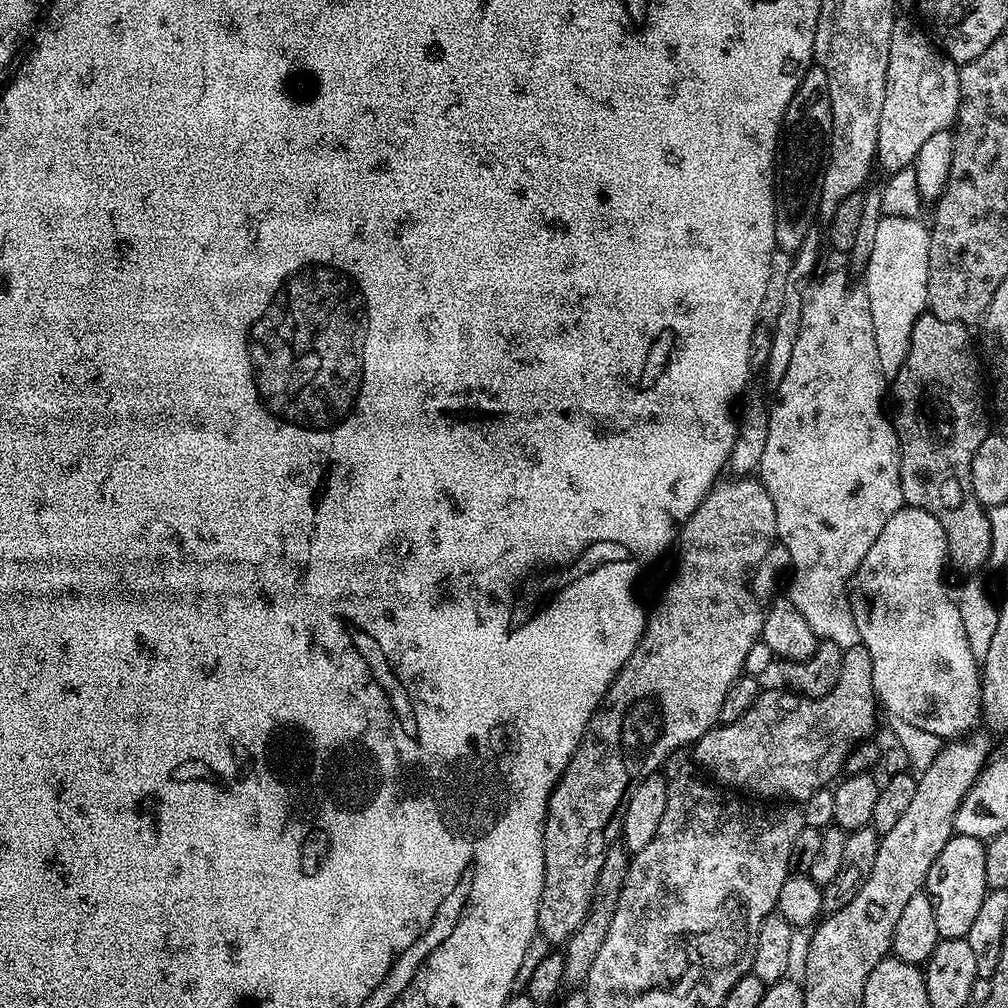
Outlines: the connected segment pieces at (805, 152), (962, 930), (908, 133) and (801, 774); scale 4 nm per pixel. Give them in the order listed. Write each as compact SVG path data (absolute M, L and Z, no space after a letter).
M813 66L802 78L794 98L790 98L776 149L774 238L781 253L795 254L820 216L822 178L826 178L826 166L830 162L831 141L830 82L826 78L826 70Z
M953 834L942 854L934 858L928 876L924 879L924 888L934 906L934 922L938 922L938 934L941 940L963 940L968 935L970 925L982 906L990 889L986 882L985 841Z
M898 16L894 22L893 29L890 30L890 55L886 72L886 97L883 99L882 113L878 126L878 146L876 147L877 165L879 167L881 165L884 169L886 169L886 172L890 174L893 172L900 172L902 169L911 167L915 163L916 156L922 148L923 143L925 143L931 135L938 132L949 131L949 129L955 125L956 115L960 109L961 86L959 67L939 50L939 47L929 36L929 33L915 19L913 20L914 21L904 18L904 16Z
M861 643L843 649L843 654L842 674L838 674L838 682L830 694L821 700L801 699L800 712L796 712L798 697L795 692L779 687L769 692L768 689L761 691L754 706L750 706L750 710L746 710L738 722L720 724L696 740L695 763L697 760L713 776L711 779L717 785L728 790L739 790L764 802L802 802L810 798L810 794L829 787L844 772L844 763L853 748L871 737L868 735L876 728L876 708L878 712L870 654Z

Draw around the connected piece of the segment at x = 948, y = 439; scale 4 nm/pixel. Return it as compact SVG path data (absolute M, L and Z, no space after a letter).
M925 311L917 318L910 334L909 353L897 376L890 380L890 419L896 425L900 439L900 485L905 505L909 508L923 508L938 518L948 539L949 553L969 552L974 559L980 560L989 555L992 530L984 505L977 502L972 493L970 462L974 458L974 450L978 450L978 446L982 446L990 434L990 412L984 409L984 396L980 393L982 364L974 347L973 333L971 336L968 332L971 331L965 325L942 322L942 318L930 311Z

